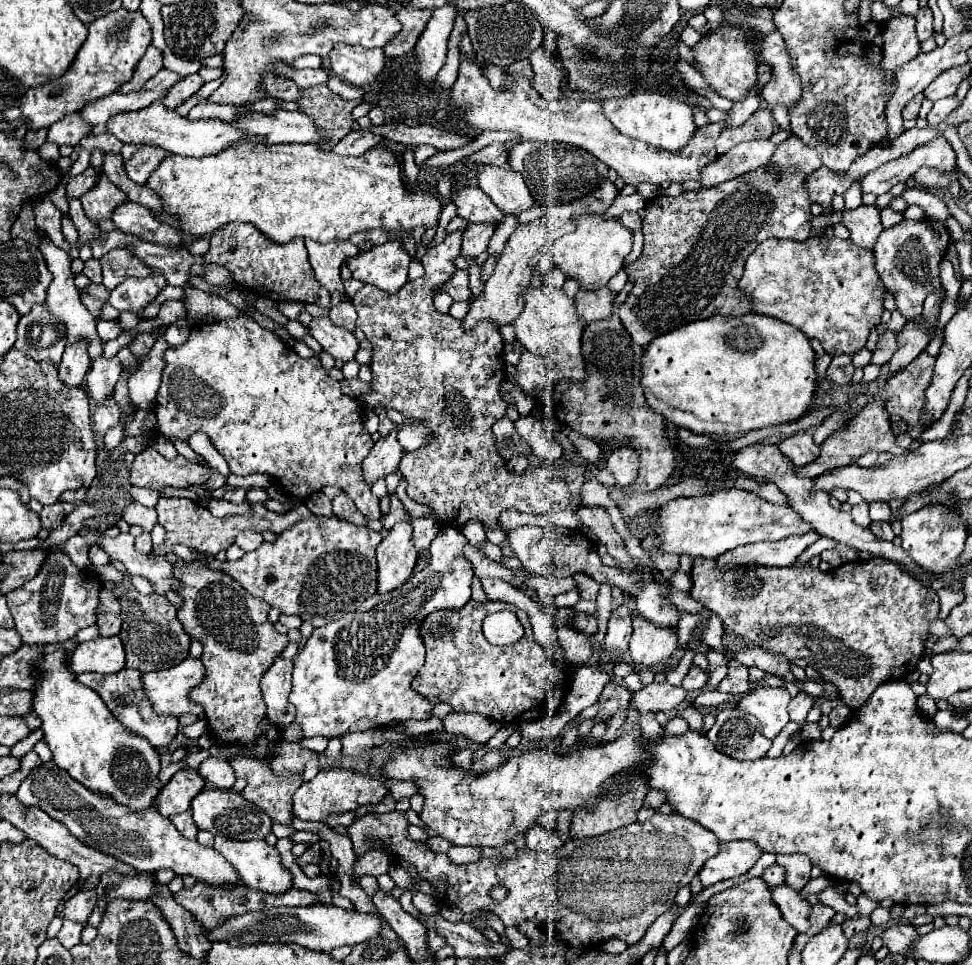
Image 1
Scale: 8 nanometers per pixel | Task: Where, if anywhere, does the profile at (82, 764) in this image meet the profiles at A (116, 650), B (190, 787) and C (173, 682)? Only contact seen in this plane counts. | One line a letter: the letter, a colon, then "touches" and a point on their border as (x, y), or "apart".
A: touches (71, 668)
B: touches (158, 795)
C: apart

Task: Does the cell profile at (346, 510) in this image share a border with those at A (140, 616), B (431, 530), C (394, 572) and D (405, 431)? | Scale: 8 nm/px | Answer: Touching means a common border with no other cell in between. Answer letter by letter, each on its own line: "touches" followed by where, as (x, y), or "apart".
A: apart
B: apart
C: apart
D: apart

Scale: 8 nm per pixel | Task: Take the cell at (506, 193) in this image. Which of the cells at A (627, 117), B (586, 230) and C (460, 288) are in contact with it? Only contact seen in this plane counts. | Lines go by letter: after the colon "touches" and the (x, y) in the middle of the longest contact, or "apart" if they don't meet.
A: apart
B: apart
C: apart

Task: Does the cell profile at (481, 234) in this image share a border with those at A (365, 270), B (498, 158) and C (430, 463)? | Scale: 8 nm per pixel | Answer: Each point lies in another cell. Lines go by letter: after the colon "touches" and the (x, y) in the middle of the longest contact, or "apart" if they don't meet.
A: apart
B: apart
C: touches (460, 243)

